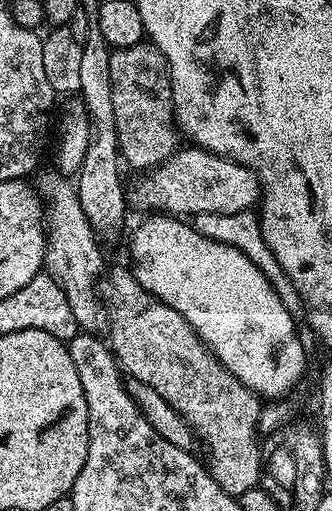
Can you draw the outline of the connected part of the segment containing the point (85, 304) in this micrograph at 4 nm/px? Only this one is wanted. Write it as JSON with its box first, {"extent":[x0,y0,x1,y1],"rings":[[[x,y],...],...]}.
{"extent":[36,171,103,331],"rings":[[[57,171],[41,173],[37,174],[39,177],[38,181],[36,180],[36,189],[46,200],[44,225],[48,232],[44,269],[62,285],[62,290],[72,307],[72,315],[76,315],[79,330],[90,331],[98,321],[98,313],[100,317],[100,293],[96,286],[99,284],[103,269],[102,253],[98,250],[96,241],[98,239],[84,215],[84,207],[80,207],[77,188],[71,182],[69,185],[66,182],[69,180]]]}

